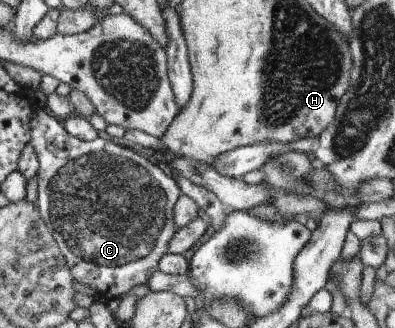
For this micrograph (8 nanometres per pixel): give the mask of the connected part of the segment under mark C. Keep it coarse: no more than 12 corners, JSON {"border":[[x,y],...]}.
{"border":[[29,121],[37,211],[72,279],[145,285],[176,230],[169,174]]}

